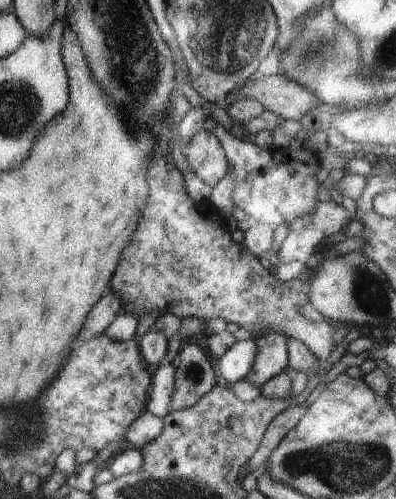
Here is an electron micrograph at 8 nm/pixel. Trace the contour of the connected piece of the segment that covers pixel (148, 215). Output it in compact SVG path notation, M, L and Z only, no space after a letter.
M158 154L158 158L150 160L146 172L148 198L140 212L138 228L128 240L110 280L110 288L122 296L118 313L128 313L133 317L151 314L156 319L164 314L172 314L176 320L195 316L205 322L210 318L222 318L226 323L234 322L238 327L249 330L254 336L269 330L277 331L302 342L310 352L315 352L317 361L326 358L330 351L329 336L336 326L328 321L311 322L296 311L298 306L307 302L309 284L319 266L318 251L310 253L296 278L285 282L275 279L272 269L263 268L258 258L240 244L238 237L227 231L223 216L210 202L202 200L193 203L189 199L171 154Z

